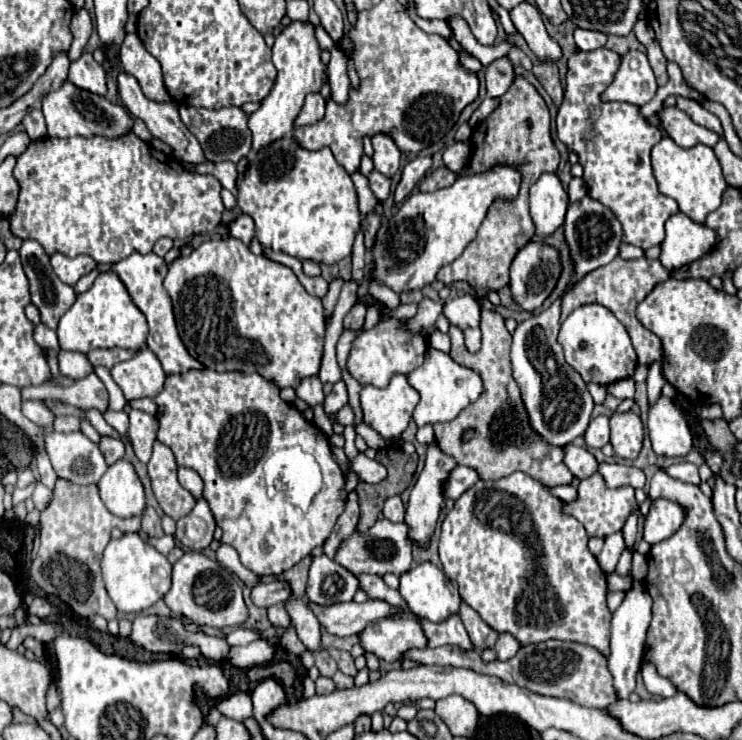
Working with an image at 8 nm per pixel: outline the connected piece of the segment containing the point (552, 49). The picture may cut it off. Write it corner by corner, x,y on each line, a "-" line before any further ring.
524,2
520,4
520,8
512,8
510,18
538,60
552,62
562,56
560,44
548,34
540,14
532,4

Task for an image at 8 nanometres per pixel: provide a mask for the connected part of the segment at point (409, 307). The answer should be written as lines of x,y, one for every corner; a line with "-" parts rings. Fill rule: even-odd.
401,304
398,308
391,310
387,315
381,316
381,321
388,320
390,318
404,319
412,318
417,312
417,304

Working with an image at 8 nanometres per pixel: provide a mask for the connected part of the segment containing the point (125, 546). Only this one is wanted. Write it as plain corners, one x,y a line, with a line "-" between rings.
124,534
118,540
110,540
102,558
102,576
106,582
108,596
116,604
120,612
138,614
152,604
156,604
172,586
170,582
172,566
164,554
160,554
154,546
144,544
138,534

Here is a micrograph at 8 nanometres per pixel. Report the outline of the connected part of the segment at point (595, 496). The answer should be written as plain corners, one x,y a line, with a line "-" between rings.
596,472
594,476
582,480
578,484
578,500
576,504
566,504
566,512
570,516
574,516
576,520
580,520
580,524
586,528
590,538
606,538
614,532
620,532
622,526
626,524
626,520
630,518
634,510
633,504
633,488
608,488
602,474

